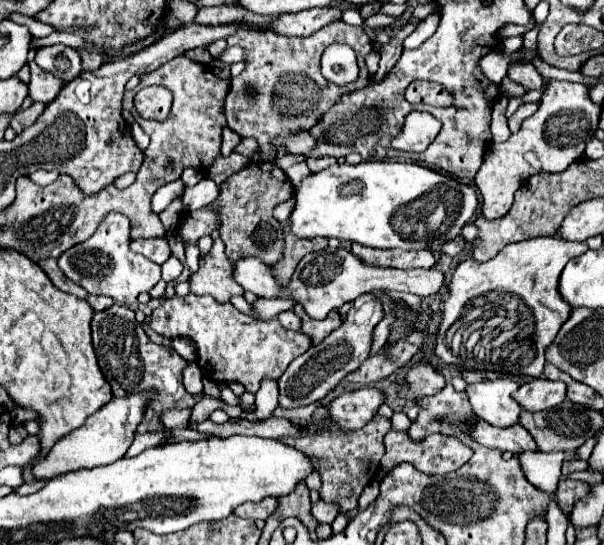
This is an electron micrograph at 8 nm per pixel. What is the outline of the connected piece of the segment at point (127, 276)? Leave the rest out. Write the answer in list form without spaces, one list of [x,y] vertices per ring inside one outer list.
[[[107,213],[95,233],[85,241],[59,257],[61,271],[89,295],[107,295],[117,303],[133,305],[137,295],[151,291],[161,279],[161,267],[151,263],[147,257],[137,255],[129,249],[129,219],[123,213]]]

